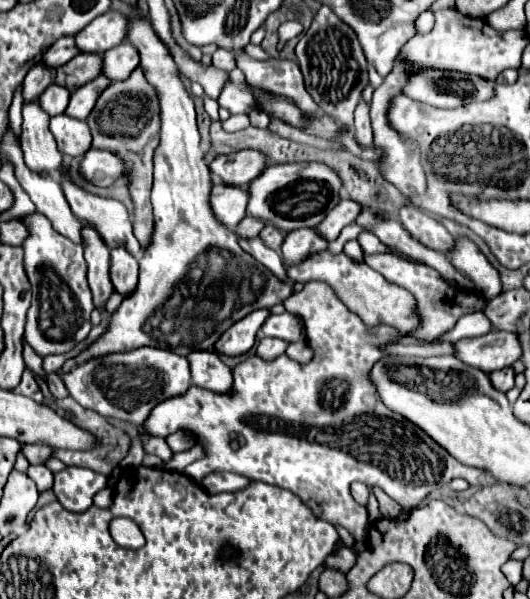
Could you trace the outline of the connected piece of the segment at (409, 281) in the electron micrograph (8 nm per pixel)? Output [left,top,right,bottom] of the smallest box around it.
[367,252,483,340]

